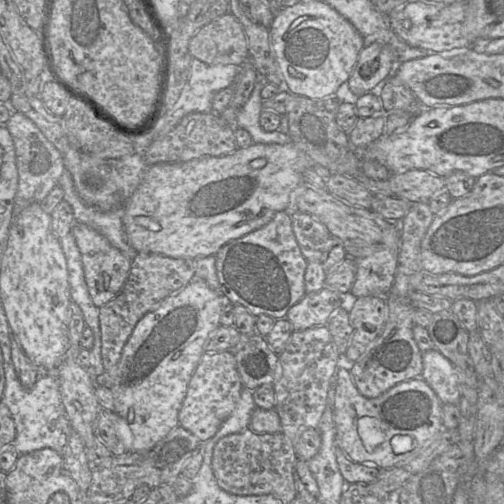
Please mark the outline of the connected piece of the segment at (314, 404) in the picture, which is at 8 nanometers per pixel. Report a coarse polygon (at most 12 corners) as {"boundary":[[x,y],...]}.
{"boundary":[[327,325],[293,331],[273,388],[281,432],[317,429],[336,378]]}

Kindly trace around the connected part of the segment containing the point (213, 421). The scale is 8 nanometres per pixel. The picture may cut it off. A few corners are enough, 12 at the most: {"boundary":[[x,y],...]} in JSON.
{"boundary":[[231,351],[205,352],[178,414],[203,444],[243,384]]}

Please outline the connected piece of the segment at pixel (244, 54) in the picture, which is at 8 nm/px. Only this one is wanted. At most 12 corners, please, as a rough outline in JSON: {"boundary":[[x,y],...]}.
{"boundary":[[226,13],[191,38],[193,58],[240,65],[248,57],[239,21]]}

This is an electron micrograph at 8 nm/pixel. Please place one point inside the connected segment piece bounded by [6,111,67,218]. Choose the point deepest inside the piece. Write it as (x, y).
(40, 165)

